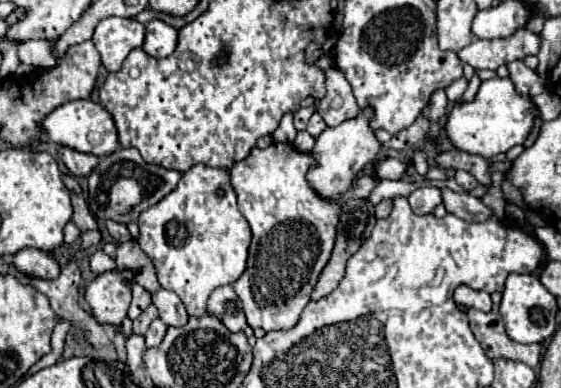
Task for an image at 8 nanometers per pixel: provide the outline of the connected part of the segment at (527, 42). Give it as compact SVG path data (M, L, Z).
M520 28L508 40L472 40L466 48L458 50L458 58L476 70L496 70L502 64L522 60L530 54L538 54L540 36Z

